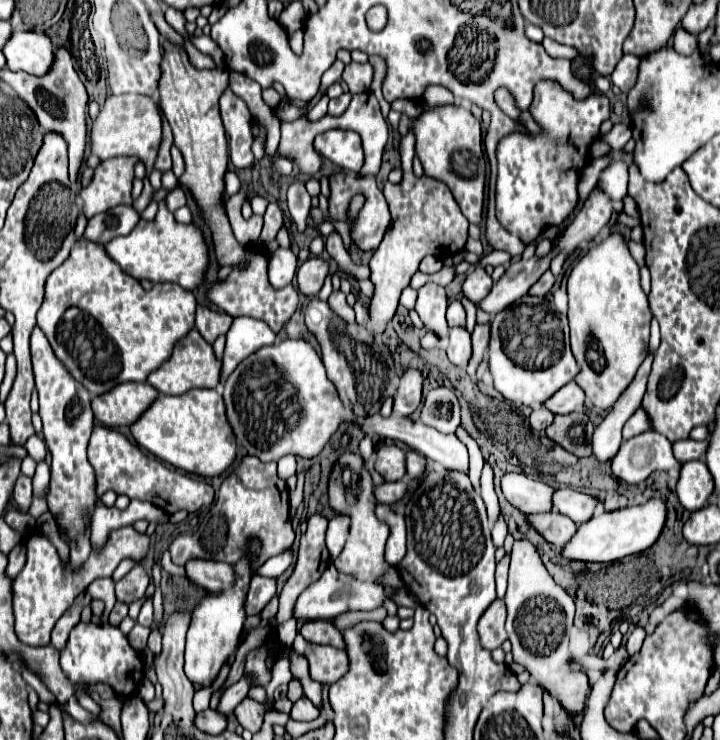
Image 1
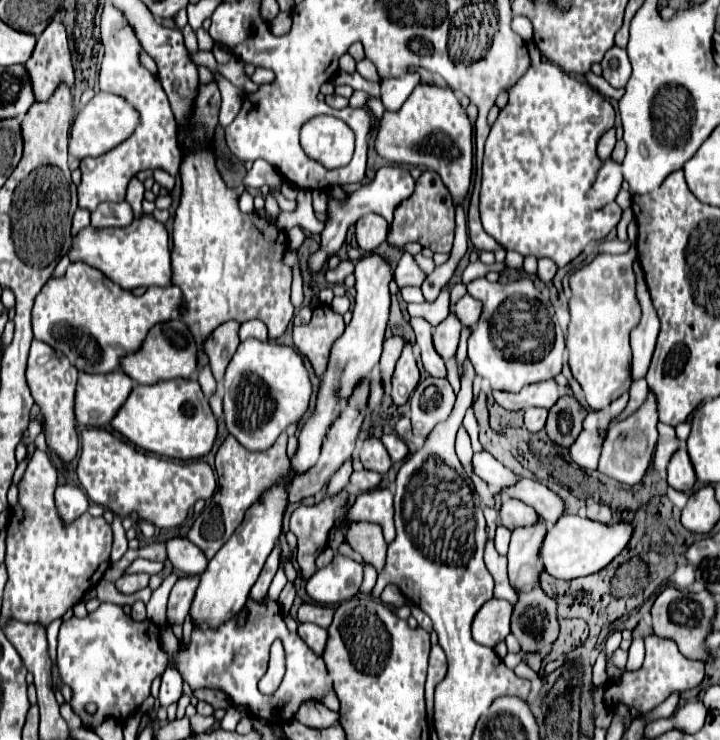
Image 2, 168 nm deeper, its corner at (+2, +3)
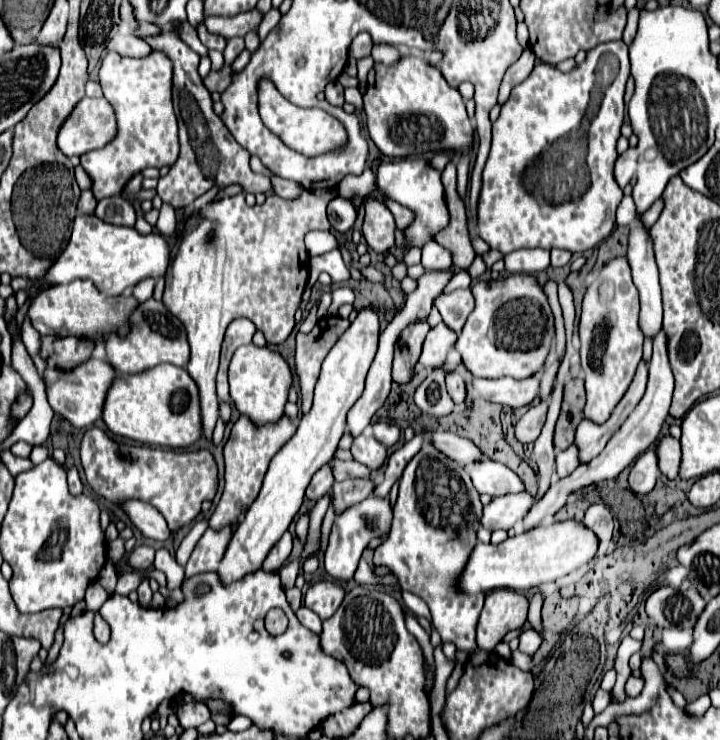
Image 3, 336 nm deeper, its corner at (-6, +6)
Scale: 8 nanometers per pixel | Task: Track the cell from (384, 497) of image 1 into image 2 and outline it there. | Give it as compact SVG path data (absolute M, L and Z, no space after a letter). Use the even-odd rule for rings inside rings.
M362 469L362 471L354 471L354 473L350 475L350 485L352 485L354 489L358 489L358 491L368 491L368 489L378 487L378 485L380 485L380 479L382 479L382 475L374 473L374 471Z

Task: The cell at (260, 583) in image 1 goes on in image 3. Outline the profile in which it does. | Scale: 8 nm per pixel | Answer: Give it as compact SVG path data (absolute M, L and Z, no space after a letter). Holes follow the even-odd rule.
M286 532L280 542L270 550L268 558L264 560L264 566L268 572L278 572L282 568L282 564L286 562L286 558L290 556L290 550L292 550L292 534Z

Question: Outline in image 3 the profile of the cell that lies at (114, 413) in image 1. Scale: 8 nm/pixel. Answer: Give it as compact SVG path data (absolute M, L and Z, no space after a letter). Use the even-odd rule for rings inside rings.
M103 343L96 345L92 352L92 358L88 362L82 362L70 372L60 372L54 368L46 370L46 394L48 402L54 408L56 414L64 416L72 426L84 428L92 426L98 418L102 418L102 404L106 400L106 390L110 390L110 382L114 382L116 370L110 366Z

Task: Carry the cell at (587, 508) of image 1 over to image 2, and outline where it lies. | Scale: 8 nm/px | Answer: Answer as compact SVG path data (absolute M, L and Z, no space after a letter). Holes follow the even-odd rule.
M522 477L514 485L502 489L500 493L532 505L538 513L542 513L542 517L548 523L558 521L558 517L564 513L562 499L556 493L552 493L548 487L544 487L542 483L538 483L534 479L524 479Z

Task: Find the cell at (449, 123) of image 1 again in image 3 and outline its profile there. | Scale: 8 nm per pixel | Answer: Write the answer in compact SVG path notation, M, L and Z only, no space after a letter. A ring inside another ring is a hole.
M404 56L396 66L374 64L368 78L368 88L364 92L364 112L368 118L370 138L378 150L390 158L420 156L426 152L452 152L456 156L462 156L472 150L476 140L460 92L444 80L438 68L428 66L428 62L420 60L418 56Z

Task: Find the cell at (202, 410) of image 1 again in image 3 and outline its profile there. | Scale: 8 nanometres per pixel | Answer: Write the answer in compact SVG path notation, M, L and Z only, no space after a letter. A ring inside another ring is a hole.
M174 364L156 366L154 370L146 370L144 374L118 374L108 390L102 418L112 434L142 444L188 448L202 438L198 386L184 368L178 368Z

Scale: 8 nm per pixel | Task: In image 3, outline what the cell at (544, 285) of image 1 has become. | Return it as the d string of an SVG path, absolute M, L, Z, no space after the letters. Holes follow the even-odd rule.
M552 250L552 262L550 262L550 266L552 268L562 268L562 266L566 266L570 262L570 258L572 258L572 254L566 252L566 250Z

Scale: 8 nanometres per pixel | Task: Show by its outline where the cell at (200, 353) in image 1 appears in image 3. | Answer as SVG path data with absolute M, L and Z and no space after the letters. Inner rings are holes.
M154 298L142 302L134 310L130 322L132 322L132 330L128 338L120 338L116 334L110 334L106 338L108 358L118 374L140 374L164 362L180 366L180 368L186 366L190 358L188 356L190 344L186 342L186 328L182 326L178 318L174 318L174 314L170 314L170 310L166 310L166 306L162 306L162 302L156 302Z

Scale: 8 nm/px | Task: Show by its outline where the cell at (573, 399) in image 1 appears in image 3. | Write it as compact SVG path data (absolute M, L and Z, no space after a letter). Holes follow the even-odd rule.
M532 376L526 380L514 380L514 378L498 378L498 380L482 380L474 378L474 390L482 398L490 402L498 402L502 406L510 408L522 408L528 406L540 392L540 378Z

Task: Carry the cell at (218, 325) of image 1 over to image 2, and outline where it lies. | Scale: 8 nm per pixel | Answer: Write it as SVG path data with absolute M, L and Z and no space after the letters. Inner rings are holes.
M226 321L212 333L212 337L204 345L204 351L210 357L210 369L212 369L216 383L222 381L224 369L230 363L230 357L238 349L238 343L240 343L238 329L240 329L238 321Z

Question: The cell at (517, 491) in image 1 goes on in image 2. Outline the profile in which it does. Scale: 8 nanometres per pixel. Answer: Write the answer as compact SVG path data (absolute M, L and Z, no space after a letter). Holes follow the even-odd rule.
M488 451L474 453L472 471L494 489L504 489L506 485L514 485L514 481L518 481L518 475L510 473L510 469L506 469L500 461L496 461Z

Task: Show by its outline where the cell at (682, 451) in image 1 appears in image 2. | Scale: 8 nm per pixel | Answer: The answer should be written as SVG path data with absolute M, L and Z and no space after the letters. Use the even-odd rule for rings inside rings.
M658 423L658 433L660 433L660 437L658 437L658 445L656 445L654 459L652 459L654 471L666 469L666 461L670 459L670 453L674 453L678 449L678 439L676 439L674 427Z

